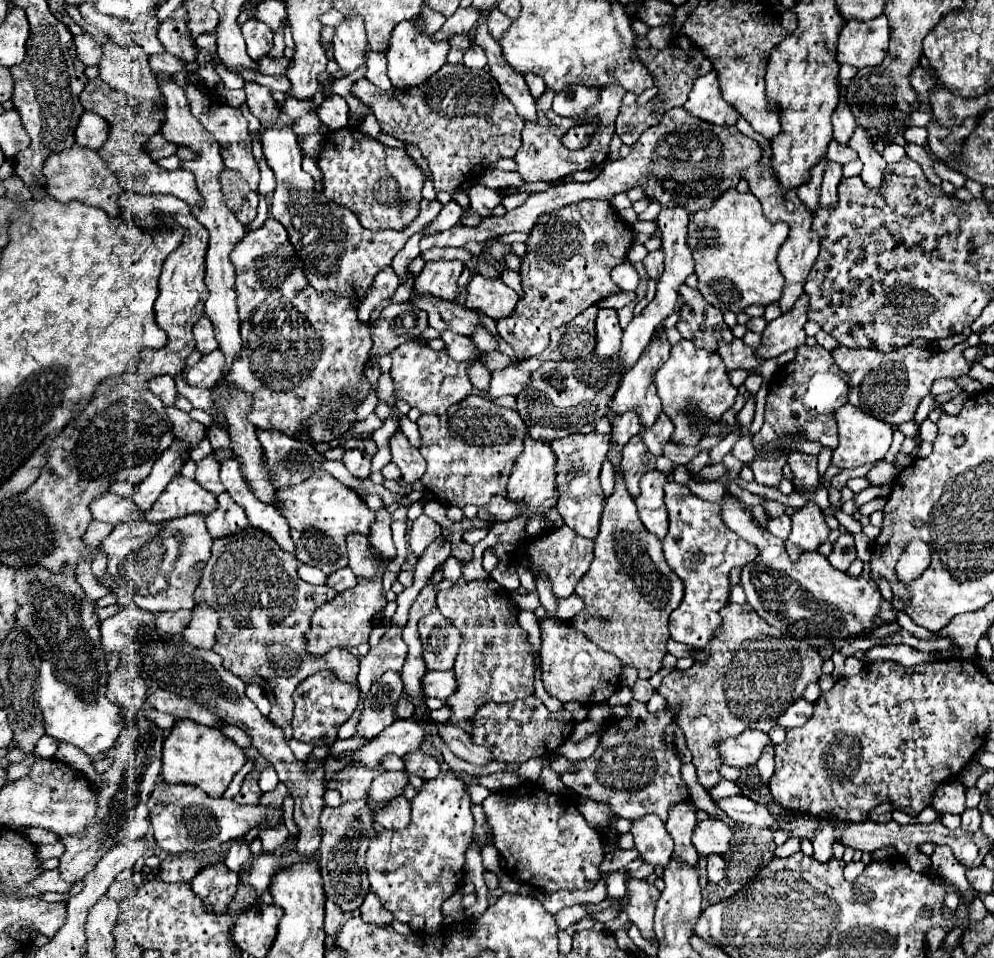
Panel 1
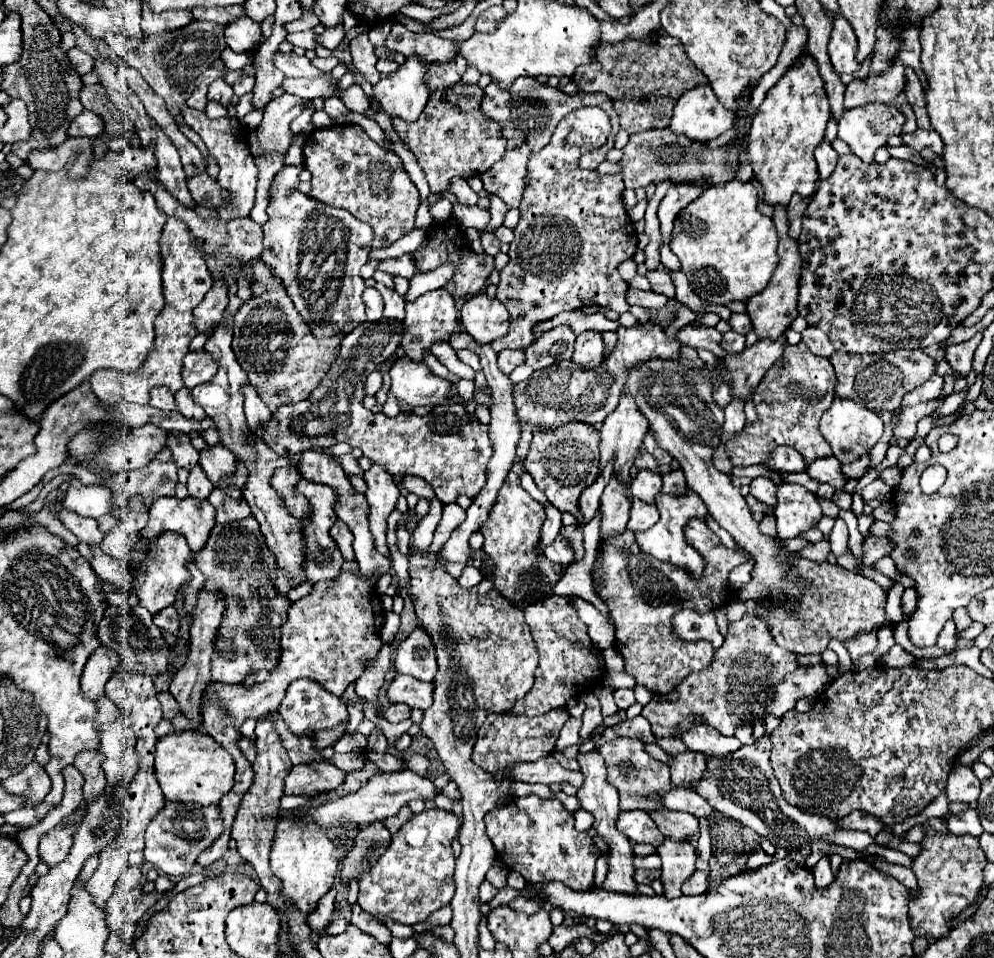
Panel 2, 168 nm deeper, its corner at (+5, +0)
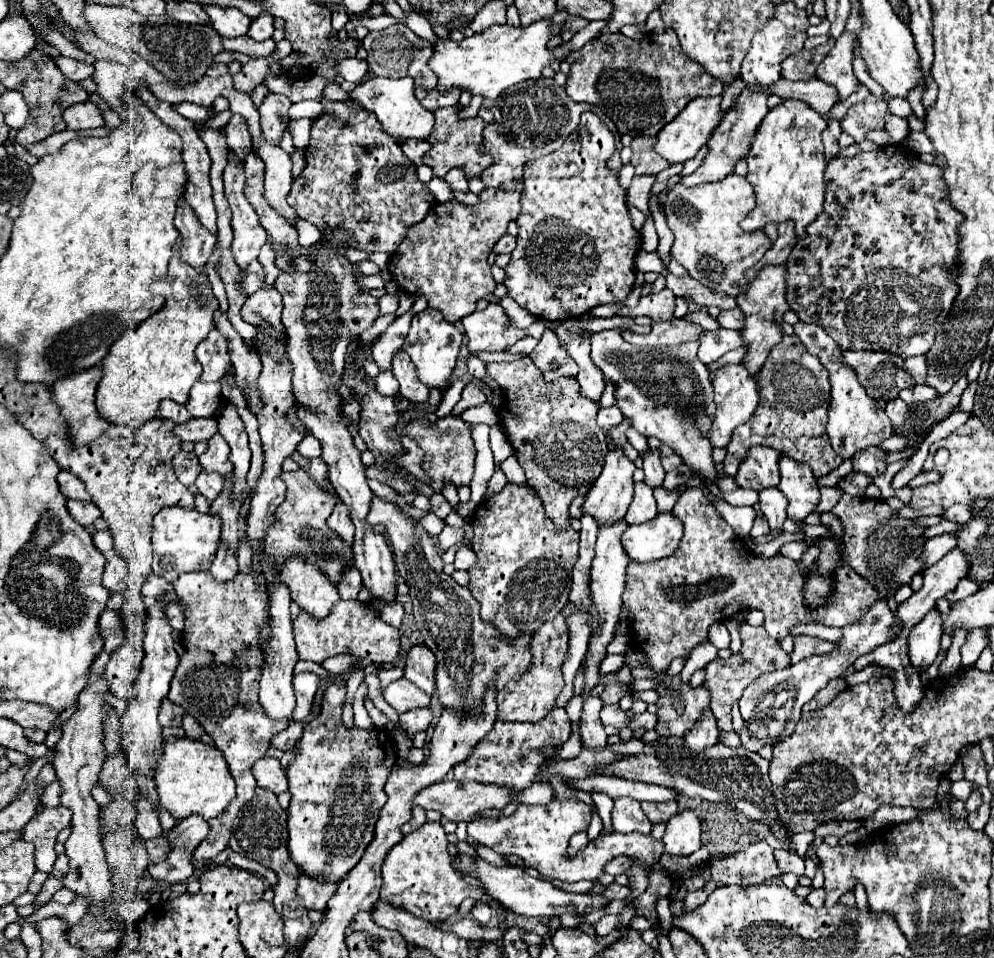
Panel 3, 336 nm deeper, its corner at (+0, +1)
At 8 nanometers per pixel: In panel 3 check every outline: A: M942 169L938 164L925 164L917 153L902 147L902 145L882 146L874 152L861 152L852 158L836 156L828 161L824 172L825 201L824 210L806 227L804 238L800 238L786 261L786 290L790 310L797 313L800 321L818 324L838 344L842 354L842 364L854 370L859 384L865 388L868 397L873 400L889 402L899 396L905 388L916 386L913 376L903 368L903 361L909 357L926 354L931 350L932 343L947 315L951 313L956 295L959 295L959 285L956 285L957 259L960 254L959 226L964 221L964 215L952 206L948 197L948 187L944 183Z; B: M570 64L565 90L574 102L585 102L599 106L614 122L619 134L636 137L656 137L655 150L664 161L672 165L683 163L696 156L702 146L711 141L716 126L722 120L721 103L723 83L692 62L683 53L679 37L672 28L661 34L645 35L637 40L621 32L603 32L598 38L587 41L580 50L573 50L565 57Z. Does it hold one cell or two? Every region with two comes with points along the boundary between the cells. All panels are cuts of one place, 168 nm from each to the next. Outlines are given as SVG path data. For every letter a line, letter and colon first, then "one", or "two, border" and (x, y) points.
A: two, border (843, 351), (849, 349), (886, 351), (894, 353), (903, 359)
B: two, border (721, 95), (716, 94), (693, 98), (656, 136)

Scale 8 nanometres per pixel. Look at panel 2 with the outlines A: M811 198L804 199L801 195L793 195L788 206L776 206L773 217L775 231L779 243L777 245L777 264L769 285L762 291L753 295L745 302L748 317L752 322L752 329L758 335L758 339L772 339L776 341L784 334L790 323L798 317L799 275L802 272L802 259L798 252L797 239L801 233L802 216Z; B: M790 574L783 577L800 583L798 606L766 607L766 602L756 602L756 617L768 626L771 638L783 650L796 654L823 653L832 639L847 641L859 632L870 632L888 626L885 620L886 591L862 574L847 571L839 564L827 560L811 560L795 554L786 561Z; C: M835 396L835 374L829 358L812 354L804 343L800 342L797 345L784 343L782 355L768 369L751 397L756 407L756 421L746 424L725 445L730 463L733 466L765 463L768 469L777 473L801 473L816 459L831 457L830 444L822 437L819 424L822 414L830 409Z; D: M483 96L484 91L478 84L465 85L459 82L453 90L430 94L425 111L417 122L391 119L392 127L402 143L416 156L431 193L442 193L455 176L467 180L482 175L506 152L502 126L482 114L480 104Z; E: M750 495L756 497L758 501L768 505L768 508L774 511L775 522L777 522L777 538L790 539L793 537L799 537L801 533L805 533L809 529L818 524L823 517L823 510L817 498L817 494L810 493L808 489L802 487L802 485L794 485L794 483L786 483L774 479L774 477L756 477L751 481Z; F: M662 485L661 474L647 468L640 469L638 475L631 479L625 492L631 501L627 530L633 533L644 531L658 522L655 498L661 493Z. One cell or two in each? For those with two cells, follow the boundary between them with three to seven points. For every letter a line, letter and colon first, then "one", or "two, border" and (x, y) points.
A: two, border (786, 206), (787, 233), (796, 240)
B: one
C: two, border (765, 462), (776, 446), (786, 445), (791, 446), (800, 455), (806, 468)
D: one
E: two, border (776, 481), (776, 505), (773, 509)
F: two, border (628, 488), (638, 498), (654, 504)

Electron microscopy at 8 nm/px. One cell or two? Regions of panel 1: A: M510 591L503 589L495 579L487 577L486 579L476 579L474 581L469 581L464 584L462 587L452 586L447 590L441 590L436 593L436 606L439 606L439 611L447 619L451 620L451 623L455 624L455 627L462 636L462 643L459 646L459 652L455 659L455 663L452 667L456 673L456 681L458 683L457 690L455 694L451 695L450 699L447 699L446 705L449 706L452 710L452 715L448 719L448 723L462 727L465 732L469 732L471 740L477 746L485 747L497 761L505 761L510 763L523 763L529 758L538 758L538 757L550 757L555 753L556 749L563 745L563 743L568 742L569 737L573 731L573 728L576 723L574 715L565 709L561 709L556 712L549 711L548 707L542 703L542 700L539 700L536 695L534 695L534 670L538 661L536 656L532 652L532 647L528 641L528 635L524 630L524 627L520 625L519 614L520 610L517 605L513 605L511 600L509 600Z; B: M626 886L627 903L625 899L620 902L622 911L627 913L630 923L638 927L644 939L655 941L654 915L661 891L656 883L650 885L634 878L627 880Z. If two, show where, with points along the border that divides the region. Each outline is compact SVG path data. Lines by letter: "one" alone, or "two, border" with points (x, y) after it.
A: two, border (533, 694), (529, 693), (523, 698), (511, 701), (487, 700), (470, 717), (469, 731)
B: one

